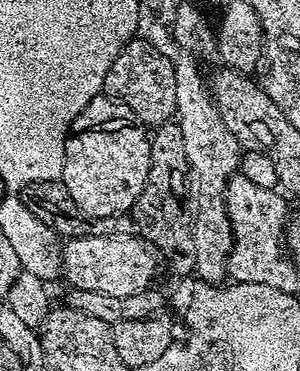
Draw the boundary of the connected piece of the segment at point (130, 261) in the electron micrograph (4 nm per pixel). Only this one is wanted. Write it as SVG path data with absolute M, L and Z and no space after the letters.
M90 235L65 239L62 244L63 278L65 276L69 280L72 288L110 294L110 298L126 298L126 294L145 291L151 285L148 283L156 276L157 257L139 235L131 235Z

